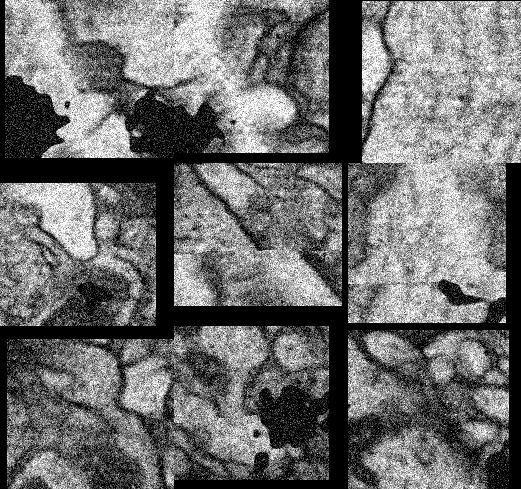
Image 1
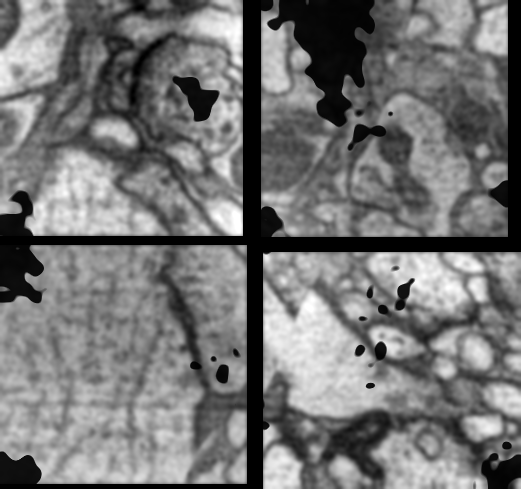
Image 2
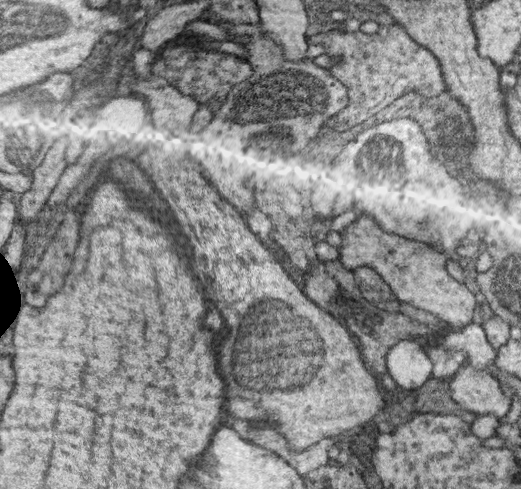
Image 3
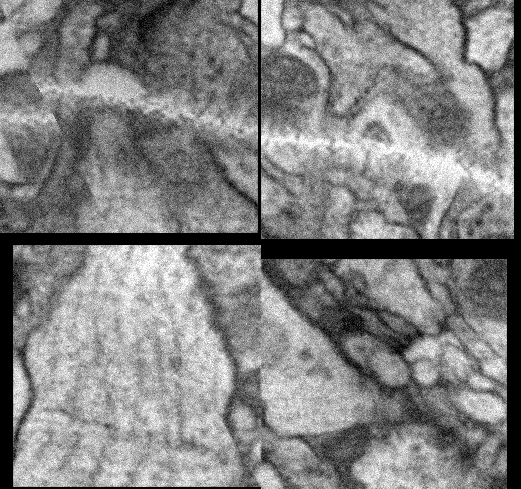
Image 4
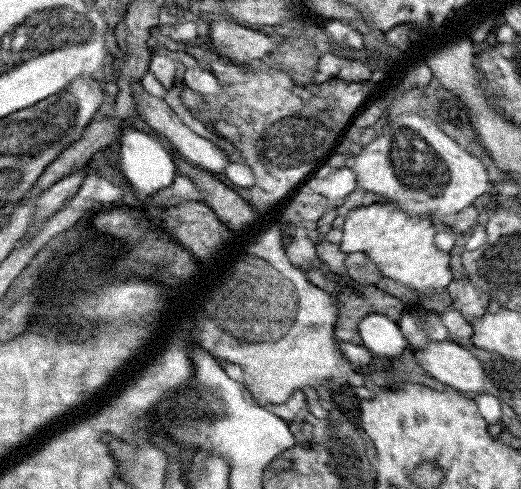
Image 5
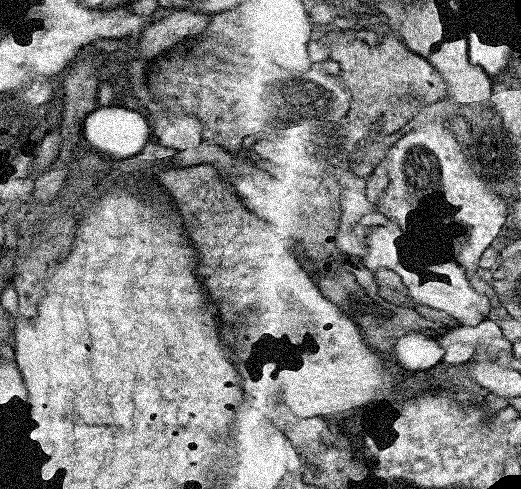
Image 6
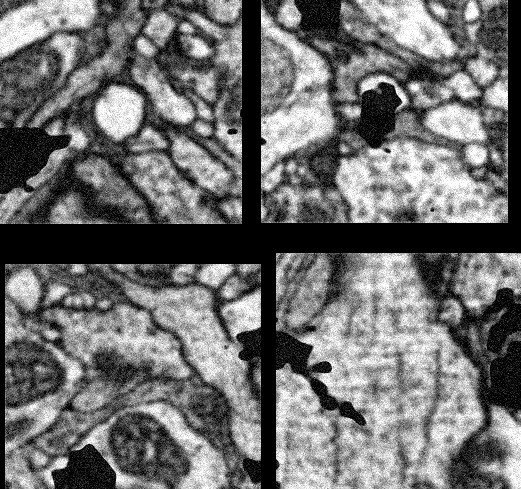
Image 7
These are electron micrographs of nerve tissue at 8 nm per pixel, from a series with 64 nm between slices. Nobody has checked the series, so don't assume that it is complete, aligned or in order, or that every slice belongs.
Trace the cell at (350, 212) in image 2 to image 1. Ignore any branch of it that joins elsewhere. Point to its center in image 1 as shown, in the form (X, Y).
(314, 199)

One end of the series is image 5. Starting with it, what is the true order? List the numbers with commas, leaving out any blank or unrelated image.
5, 7, 3, 6, 4, 1, 2

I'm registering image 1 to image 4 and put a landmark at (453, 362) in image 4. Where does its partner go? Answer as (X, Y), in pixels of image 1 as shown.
(472, 357)

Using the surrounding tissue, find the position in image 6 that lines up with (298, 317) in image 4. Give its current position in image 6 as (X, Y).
(327, 307)

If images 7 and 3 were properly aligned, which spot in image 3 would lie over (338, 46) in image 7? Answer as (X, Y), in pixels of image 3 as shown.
(363, 317)

